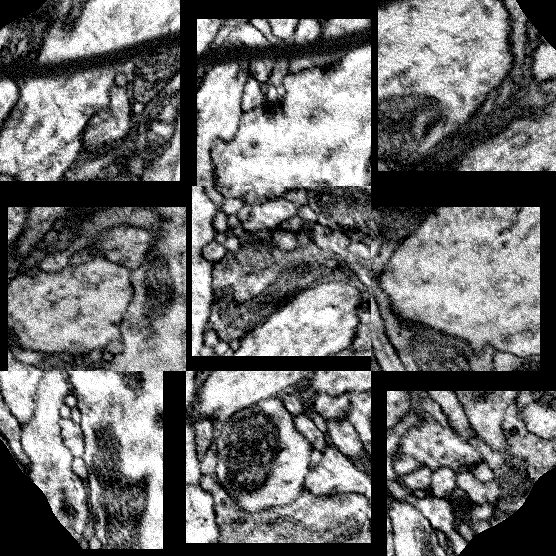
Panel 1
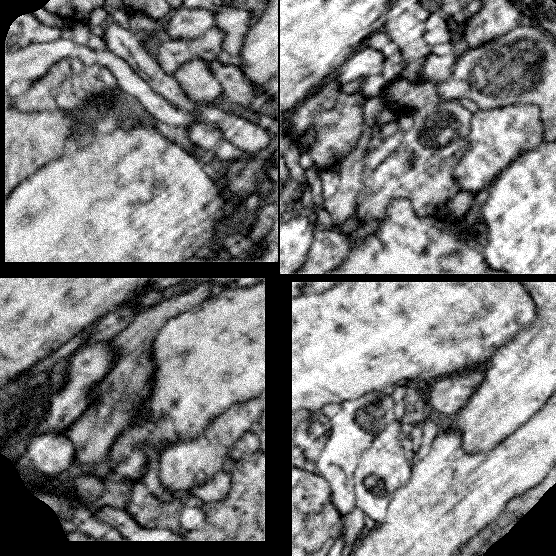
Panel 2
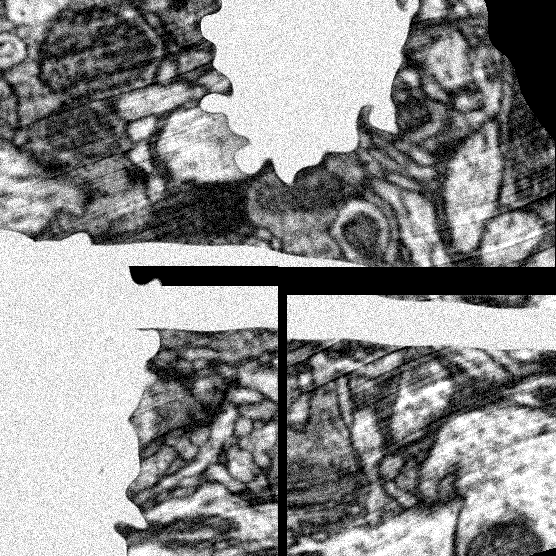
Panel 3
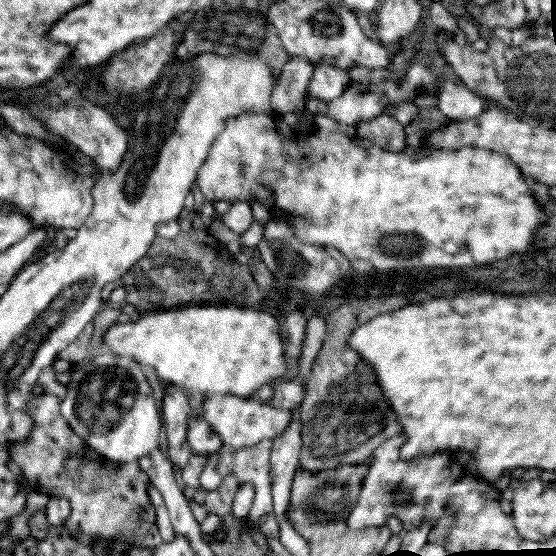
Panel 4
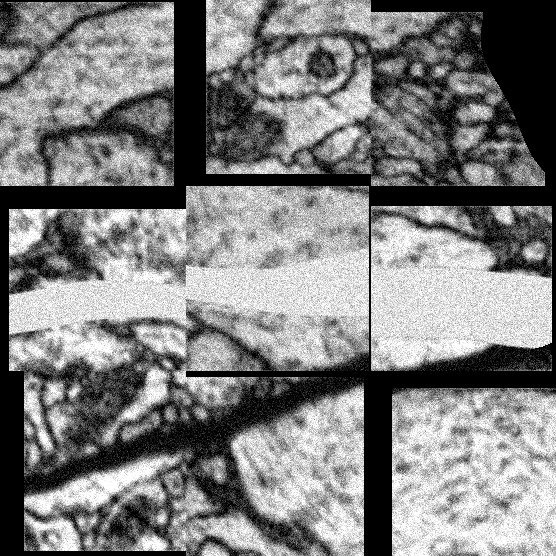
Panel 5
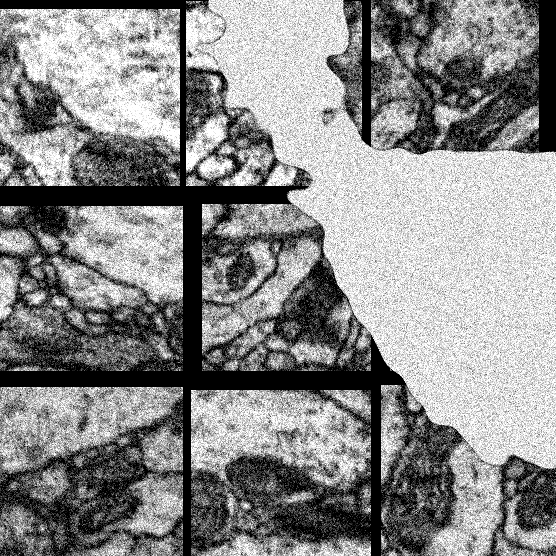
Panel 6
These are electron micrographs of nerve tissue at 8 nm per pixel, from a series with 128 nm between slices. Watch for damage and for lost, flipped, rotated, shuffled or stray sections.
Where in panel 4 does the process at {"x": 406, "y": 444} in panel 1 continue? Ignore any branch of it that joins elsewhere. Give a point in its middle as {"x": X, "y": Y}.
{"x": 255, "y": 466}

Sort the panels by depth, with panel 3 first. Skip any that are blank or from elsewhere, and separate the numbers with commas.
3, 4, 1, 6, 5, 2

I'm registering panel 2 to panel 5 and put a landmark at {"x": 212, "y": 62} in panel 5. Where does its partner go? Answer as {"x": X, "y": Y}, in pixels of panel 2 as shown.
{"x": 442, "y": 424}

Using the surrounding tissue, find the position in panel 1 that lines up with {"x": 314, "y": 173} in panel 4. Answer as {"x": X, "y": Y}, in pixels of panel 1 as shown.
{"x": 306, "y": 136}

